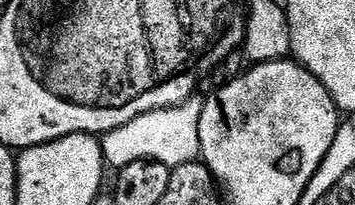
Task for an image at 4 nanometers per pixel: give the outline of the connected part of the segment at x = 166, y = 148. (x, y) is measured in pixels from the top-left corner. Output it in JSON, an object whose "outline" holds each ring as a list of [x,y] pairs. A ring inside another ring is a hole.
{"outline":[[[198,98],[183,100],[173,106],[158,106],[132,122],[101,137],[102,156],[111,169],[121,170],[132,162],[155,160],[161,164],[177,166],[192,164],[200,156],[200,114],[203,101]]]}

